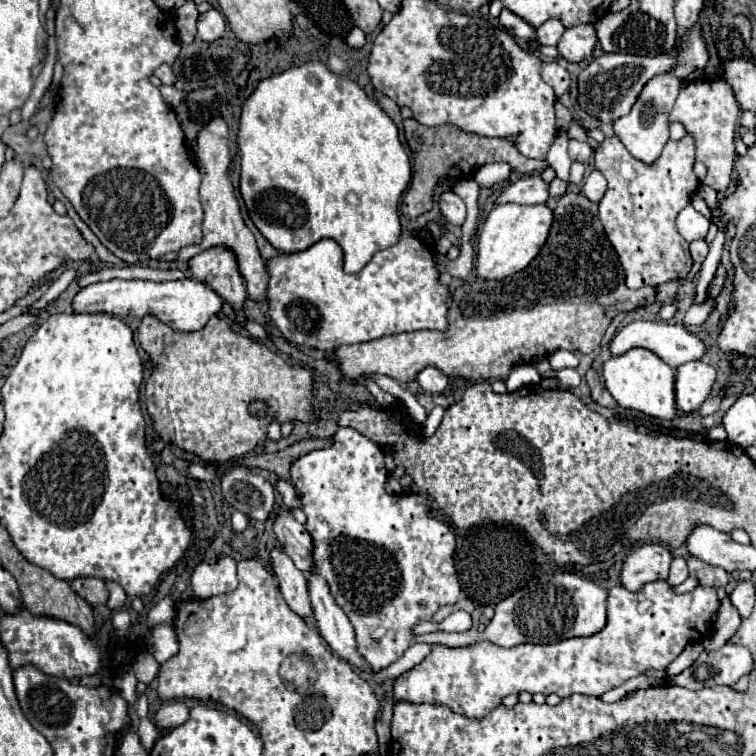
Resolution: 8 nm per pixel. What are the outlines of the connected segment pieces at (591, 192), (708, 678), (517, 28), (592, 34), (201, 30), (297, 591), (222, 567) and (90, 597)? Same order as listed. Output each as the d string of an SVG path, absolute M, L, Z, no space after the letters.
M592 171L592 173L586 177L586 181L584 181L582 193L584 193L590 201L598 203L598 201L604 197L604 193L606 193L606 179L604 179L604 175L602 175L600 171Z
M726 643L718 651L702 651L700 657L684 669L680 675L672 677L670 683L688 689L702 689L702 685L732 685L740 677L754 669L754 659L744 645Z
M502 9L500 13L500 23L518 39L522 41L536 41L538 43L538 37L536 37L536 27L530 25L528 21L524 21L522 17L518 17L516 13L508 11L508 9Z
M574 25L568 27L558 43L558 53L562 59L566 59L568 63L582 63L592 59L594 49L596 49L596 31L594 25Z
M208 9L198 17L198 37L202 41L216 41L226 31L226 19L218 9Z
M274 549L272 551L272 567L280 583L280 591L288 603L288 607L300 615L302 619L312 617L312 605L308 597L308 587L304 575L294 567L292 559L282 551Z
M220 555L214 565L200 563L192 573L192 591L198 599L230 593L236 589L236 585L236 563L224 555Z
M88 577L88 579L74 579L70 583L72 591L78 593L86 603L90 603L92 607L96 605L104 605L106 599L108 599L108 589L104 585L102 579L94 579L94 577Z

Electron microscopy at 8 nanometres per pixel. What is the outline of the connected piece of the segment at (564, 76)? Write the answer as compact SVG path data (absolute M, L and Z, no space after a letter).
M544 61L542 65L542 79L554 87L556 99L560 99L570 89L570 75L566 67L562 67L558 61Z

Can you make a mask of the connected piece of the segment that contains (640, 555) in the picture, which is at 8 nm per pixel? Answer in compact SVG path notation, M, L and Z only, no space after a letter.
M650 543L642 545L634 553L630 553L620 571L622 587L628 591L638 591L646 583L668 579L668 569L672 563L672 555L666 545Z

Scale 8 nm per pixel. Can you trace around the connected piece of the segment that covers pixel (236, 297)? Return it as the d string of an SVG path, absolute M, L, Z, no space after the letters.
M212 247L188 261L188 269L196 281L210 285L234 311L234 323L244 327L248 317L244 313L246 287L238 273L234 253L224 247Z

